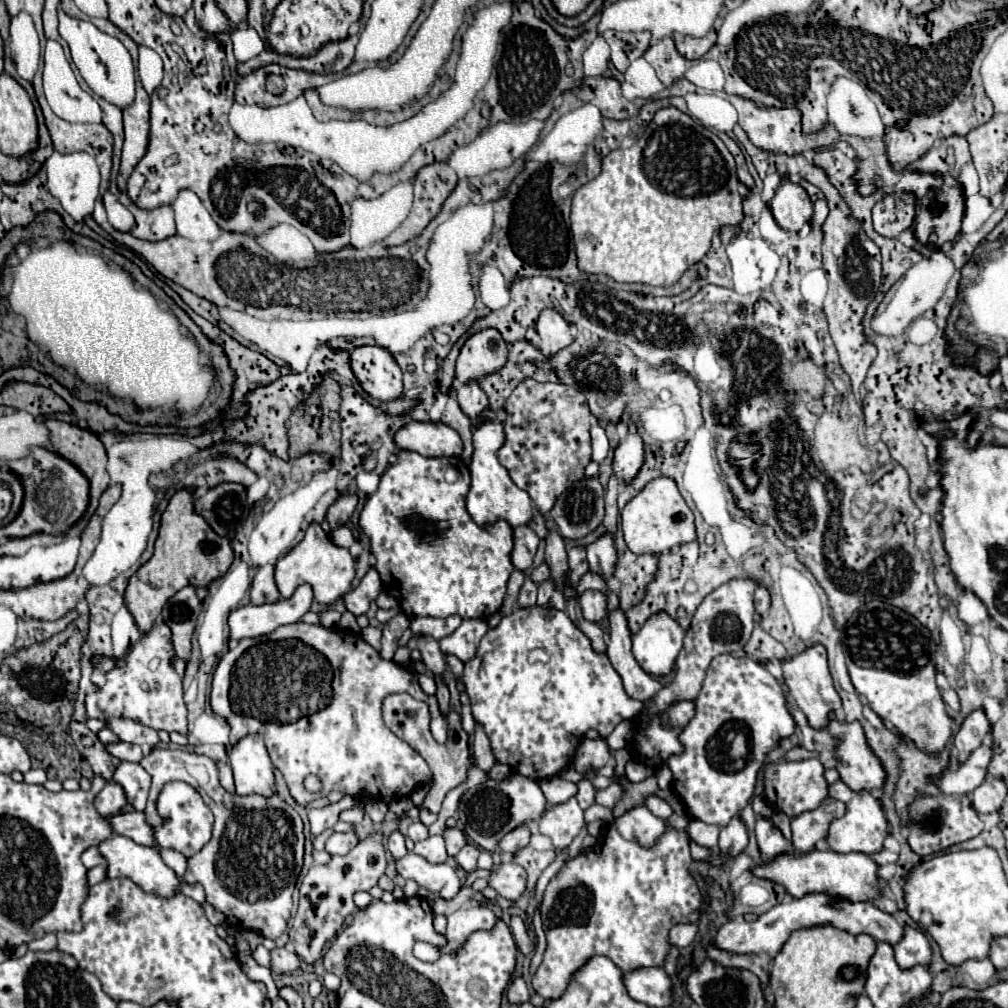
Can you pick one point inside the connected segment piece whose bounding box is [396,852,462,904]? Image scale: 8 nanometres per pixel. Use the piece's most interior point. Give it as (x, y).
(441, 880)

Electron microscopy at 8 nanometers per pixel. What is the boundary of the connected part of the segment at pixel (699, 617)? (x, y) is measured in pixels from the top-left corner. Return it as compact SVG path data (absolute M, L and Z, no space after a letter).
M736 578L730 580L726 584L722 584L720 588L716 588L714 592L710 592L704 602L698 606L694 618L692 618L692 626L684 638L684 648L682 654L678 654L676 660L676 678L672 684L664 686L652 700L650 712L662 712L664 708L668 708L668 704L676 702L676 700L694 700L700 692L704 674L712 662L712 658L716 658L718 654L728 654L728 652L736 652L740 648L744 648L744 644L748 642L752 628L754 628L754 590L756 590L756 580L752 578Z

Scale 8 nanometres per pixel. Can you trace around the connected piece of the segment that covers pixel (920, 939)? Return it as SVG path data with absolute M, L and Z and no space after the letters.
M910 924L902 926L904 926L904 936L894 946L898 966L900 968L912 968L916 964L926 966L930 962L930 944L926 934L920 928L912 928Z

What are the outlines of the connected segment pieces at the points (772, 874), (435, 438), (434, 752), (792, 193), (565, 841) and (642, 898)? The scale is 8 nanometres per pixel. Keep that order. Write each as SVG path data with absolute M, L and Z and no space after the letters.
M814 848L804 854L782 854L762 866L756 866L752 874L756 878L772 880L784 886L786 892L792 894L794 898L802 898L806 892L826 892L848 900L872 900L880 894L876 864L872 862L870 856L862 856L860 852L840 854L832 850Z
M416 422L402 426L394 442L398 450L412 450L422 456L460 456L462 454L462 440L458 432L442 422Z
M392 694L384 700L382 704L382 718L384 718L384 724L398 736L402 738L404 742L408 742L430 766L432 774L434 774L434 780L432 780L432 786L430 786L430 792L424 800L424 808L432 810L432 812L438 812L440 806L442 806L442 800L444 796L460 786L462 782L466 782L468 778L468 770L472 766L476 766L476 758L472 754L472 748L470 748L470 740L468 740L468 734L464 732L462 728L462 718L460 718L460 712L456 710L448 710L448 724L450 724L450 732L448 732L448 740L444 744L438 744L434 738L432 738L432 732L430 732L430 710L428 710L428 704L426 702L418 702L414 700L410 694Z
M782 180L774 198L770 200L774 220L784 230L800 230L812 218L812 202L800 184Z
M570 798L562 804L548 806L542 818L538 820L538 826L540 832L552 840L554 848L562 850L574 840L574 836L584 826L584 814L578 802Z
M608 824L592 848L564 862L542 896L540 914L546 934L546 950L542 964L532 978L532 988L536 994L546 1000L558 998L566 990L570 976L594 954L608 956L624 972L640 966L662 966L670 948L670 928L680 922L698 922L700 916L702 894L688 872L690 862L692 856L686 830L668 830L654 842L654 846L642 848L640 844L634 844L634 840L622 838L614 824Z

